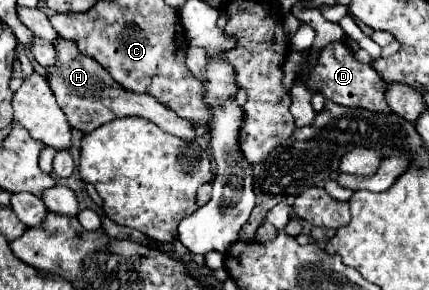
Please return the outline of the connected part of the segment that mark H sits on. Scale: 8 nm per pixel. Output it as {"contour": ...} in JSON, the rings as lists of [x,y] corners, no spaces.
{"contour":[[[57,38],[53,42],[53,46],[55,46],[57,62],[51,70],[47,70],[45,78],[47,78],[51,90],[57,98],[59,108],[65,112],[71,128],[87,134],[87,132],[91,132],[91,130],[95,130],[95,128],[99,128],[99,126],[115,120],[115,118],[141,116],[141,118],[155,122],[161,130],[173,134],[173,136],[179,136],[183,140],[195,138],[195,128],[193,128],[191,122],[177,118],[175,112],[171,112],[169,108],[159,104],[149,94],[131,94],[131,92],[123,90],[117,82],[111,80],[107,70],[103,70],[103,66],[99,66],[99,62],[81,54],[73,42],[67,42],[65,38]]]}

